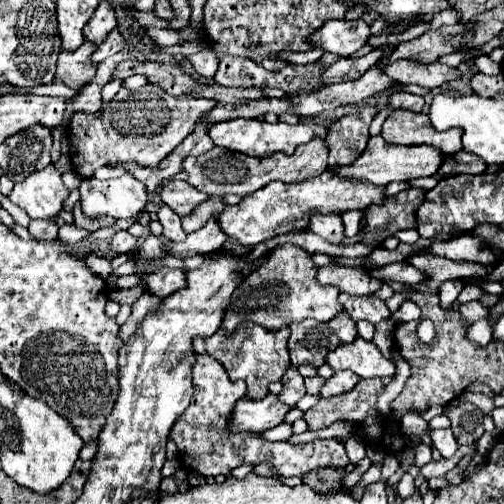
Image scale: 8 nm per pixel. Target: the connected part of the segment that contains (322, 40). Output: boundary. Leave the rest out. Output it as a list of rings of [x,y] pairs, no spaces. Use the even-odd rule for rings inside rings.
[[[363,19],[327,21],[321,29],[313,33],[311,43],[339,57],[349,57],[367,45],[369,35],[369,25]]]

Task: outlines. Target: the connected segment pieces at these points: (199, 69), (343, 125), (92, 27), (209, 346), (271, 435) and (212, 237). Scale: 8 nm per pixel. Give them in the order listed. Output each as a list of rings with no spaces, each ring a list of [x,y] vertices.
[[[211,51],[211,57],[205,57],[205,55],[191,55],[189,57],[191,63],[193,63],[193,69],[197,75],[205,77],[205,79],[211,79],[215,73],[217,73],[217,65],[219,65],[219,59],[217,55]]]
[[[365,107],[355,115],[347,115],[329,127],[327,135],[327,153],[329,167],[333,165],[349,165],[357,159],[369,141],[369,125],[377,111],[373,107]]]
[[[99,3],[91,21],[83,29],[85,41],[93,41],[93,45],[99,45],[107,37],[107,33],[113,31],[115,27],[117,27],[117,19],[113,7],[109,3]]]
[[[245,321],[245,325],[239,325],[237,331],[233,331],[233,335],[227,335],[225,329],[219,329],[215,335],[211,335],[209,341],[205,343],[205,351],[225,367],[231,381],[243,379],[247,383],[249,399],[261,399],[269,393],[267,389],[269,383],[281,381],[281,377],[287,371],[289,365],[287,339],[289,339],[289,327],[281,331],[267,331],[261,325]]]
[[[281,423],[279,427],[273,427],[271,431],[261,433],[267,441],[287,441],[293,435],[293,427],[291,423]]]
[[[213,215],[203,229],[187,235],[187,239],[183,243],[169,243],[169,251],[171,251],[171,255],[175,255],[179,259],[187,259],[193,255],[213,253],[225,241],[227,241],[227,237],[225,237],[225,233],[221,233],[219,215]]]

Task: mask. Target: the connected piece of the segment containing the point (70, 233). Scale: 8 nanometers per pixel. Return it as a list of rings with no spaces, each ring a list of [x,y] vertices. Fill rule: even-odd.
[[[63,225],[59,227],[59,239],[65,243],[77,243],[83,239],[83,229],[79,229],[77,225]]]

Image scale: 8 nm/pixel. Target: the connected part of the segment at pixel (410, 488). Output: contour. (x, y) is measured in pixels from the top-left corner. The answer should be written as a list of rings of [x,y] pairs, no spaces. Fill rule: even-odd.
[[[405,473],[403,478],[397,485],[397,490],[400,494],[400,497],[403,499],[413,495],[413,493],[415,493],[416,490],[414,478],[412,478],[412,476],[409,473]]]

